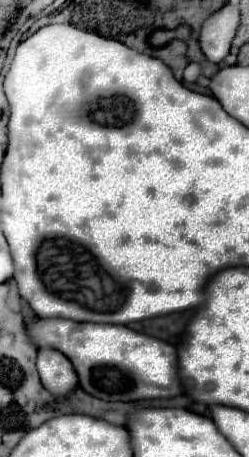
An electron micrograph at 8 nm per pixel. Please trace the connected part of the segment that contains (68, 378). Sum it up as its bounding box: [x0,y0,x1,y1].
[36,349,78,395]

